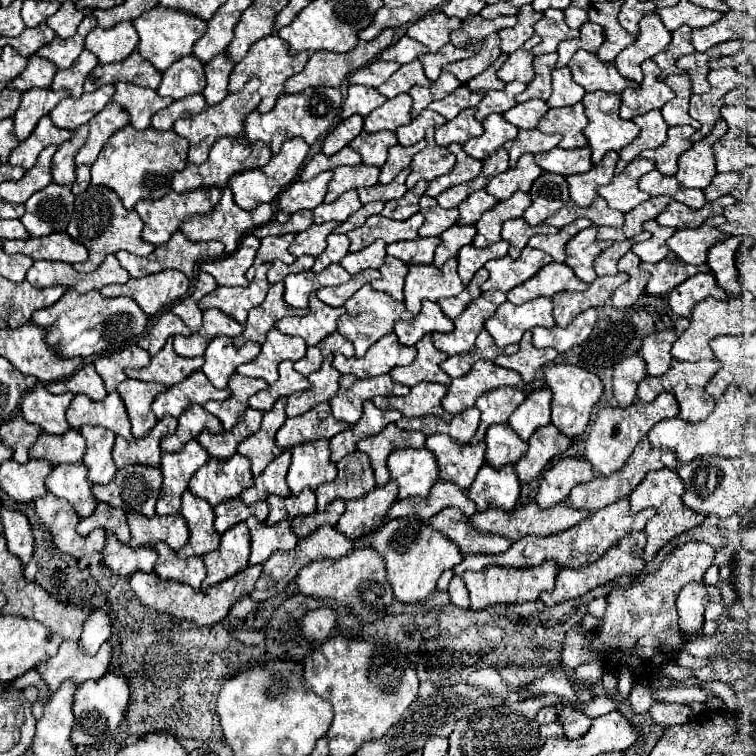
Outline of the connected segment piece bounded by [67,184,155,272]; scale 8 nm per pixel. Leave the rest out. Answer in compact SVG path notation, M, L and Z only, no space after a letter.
M91 184L83 194L77 196L73 220L69 220L67 226L67 234L89 250L87 262L73 264L73 268L77 272L93 272L107 254L115 254L119 250L127 250L137 256L149 256L155 250L155 246L141 238L141 230L143 230L143 222L135 210L127 210L121 204L121 198L111 188L101 188Z

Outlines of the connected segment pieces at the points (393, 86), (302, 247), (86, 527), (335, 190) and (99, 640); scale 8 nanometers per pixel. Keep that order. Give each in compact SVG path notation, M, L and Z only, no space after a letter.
M413 60L405 66L401 66L385 84L381 84L377 90L387 96L393 98L401 92L409 92L411 86L431 86L431 80L427 80L427 76L423 74L423 66L419 60Z
M325 222L325 224L313 224L311 228L307 228L305 232L299 232L295 234L295 240L293 244L289 246L289 252L293 256L303 256L303 254L311 254L311 256L319 256L327 242L325 238L333 232L333 228L337 228L337 222Z
M97 502L97 508L93 510L91 516L81 518L77 524L77 532L81 536L89 534L93 528L105 528L111 530L123 544L129 542L129 526L123 510L117 510L105 502Z
M365 164L337 166L333 170L333 178L329 180L325 202L331 202L333 198L341 196L343 192L347 192L351 188L373 186L373 184L377 184L377 178L379 178L379 168L375 168L375 166L365 166Z
M95 610L83 626L81 646L87 654L95 654L99 646L111 638L111 618L107 610Z

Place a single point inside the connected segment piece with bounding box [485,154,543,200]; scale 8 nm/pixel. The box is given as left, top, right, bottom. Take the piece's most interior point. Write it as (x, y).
(521, 177)

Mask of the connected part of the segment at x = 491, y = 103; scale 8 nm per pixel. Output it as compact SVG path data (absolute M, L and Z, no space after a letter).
M511 82L511 84L505 84L503 90L489 90L483 100L479 102L477 106L477 114L475 118L479 122L485 120L485 116L497 112L497 114L503 114L505 110L513 108L515 106L515 96L521 94L525 90L525 84L523 82Z

